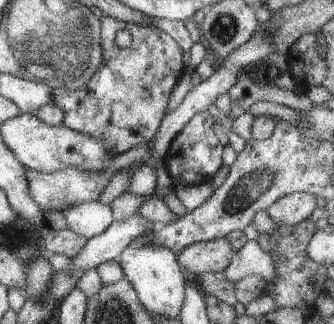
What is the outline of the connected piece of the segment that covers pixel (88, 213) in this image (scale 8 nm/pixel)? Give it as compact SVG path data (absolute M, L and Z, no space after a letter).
M100 202L76 203L62 213L67 228L88 240L101 235L115 221L109 205Z

